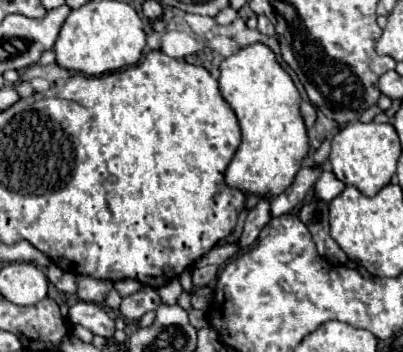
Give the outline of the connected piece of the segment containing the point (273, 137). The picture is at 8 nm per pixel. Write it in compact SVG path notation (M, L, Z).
M252 44L246 48L240 48L236 54L224 58L220 64L220 92L224 100L232 106L232 110L238 116L240 128L242 128L242 144L236 150L232 162L226 168L226 184L230 188L238 188L244 194L252 196L278 196L282 194L294 180L296 172L302 166L304 156L308 154L308 136L306 126L300 116L300 94L294 86L288 72L276 62L274 52L264 44Z

